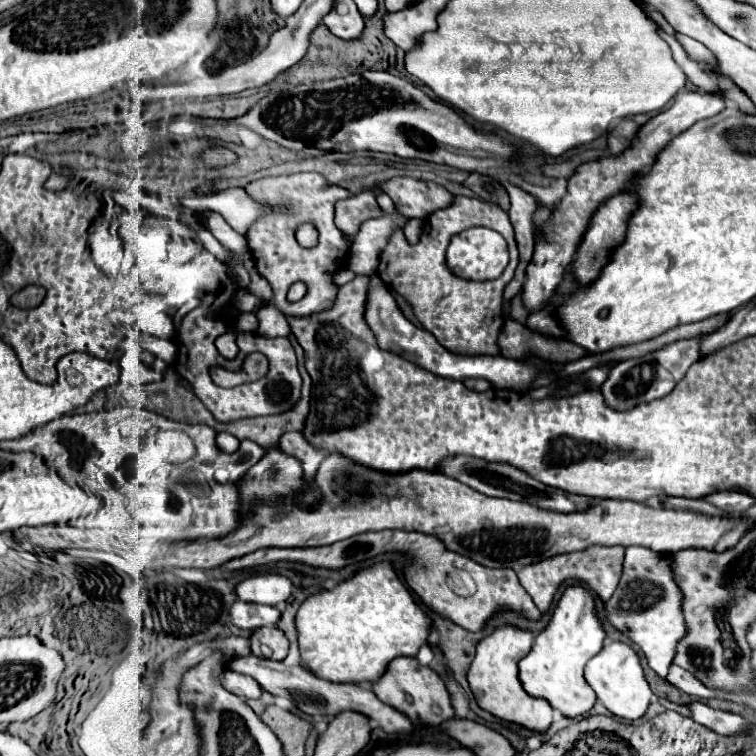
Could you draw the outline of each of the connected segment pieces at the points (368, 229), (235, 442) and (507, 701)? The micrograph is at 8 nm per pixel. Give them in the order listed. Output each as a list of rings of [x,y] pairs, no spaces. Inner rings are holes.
[[[381,195],[379,207],[383,211],[381,219],[365,221],[365,225],[361,227],[361,235],[357,235],[353,245],[349,247],[347,269],[351,269],[353,273],[361,273],[361,275],[375,273],[379,265],[379,255],[387,245],[389,237],[393,235],[395,229],[403,229],[407,223],[407,217],[397,213],[393,201],[387,195]],[[397,215],[403,219],[399,221]]]
[[[217,433],[217,447],[225,453],[233,453],[239,447],[239,439],[233,437],[231,433]]]
[[[499,627],[493,631],[493,635],[485,637],[479,645],[477,645],[477,655],[471,663],[471,669],[467,673],[467,681],[469,687],[475,695],[477,705],[483,711],[489,711],[491,715],[509,721],[509,723],[517,723],[533,733],[543,735],[549,725],[551,725],[551,717],[553,717],[553,709],[545,699],[535,699],[529,697],[527,691],[523,689],[517,673],[517,663],[529,653],[531,643],[533,643],[535,635],[517,627]]]

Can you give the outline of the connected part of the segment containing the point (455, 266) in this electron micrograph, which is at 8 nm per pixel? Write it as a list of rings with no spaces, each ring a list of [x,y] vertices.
[[[473,227],[473,229],[465,229],[459,235],[455,235],[447,247],[447,267],[461,279],[467,281],[489,281],[501,275],[501,271],[507,267],[509,255],[507,255],[507,243],[505,239],[493,231],[493,229],[485,229],[485,227]]]

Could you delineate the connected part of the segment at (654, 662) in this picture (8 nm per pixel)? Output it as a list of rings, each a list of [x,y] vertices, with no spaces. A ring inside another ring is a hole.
[[[627,547],[621,583],[611,599],[605,601],[605,619],[609,625],[643,651],[649,667],[661,679],[667,677],[667,669],[673,663],[675,643],[685,635],[681,591],[675,585],[669,563],[669,555],[657,555],[647,547]]]

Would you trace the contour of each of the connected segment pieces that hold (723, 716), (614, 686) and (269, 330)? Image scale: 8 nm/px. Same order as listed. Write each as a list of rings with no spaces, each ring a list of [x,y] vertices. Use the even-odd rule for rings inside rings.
[[[691,703],[691,711],[693,711],[693,719],[697,723],[705,725],[707,729],[711,729],[719,735],[731,737],[731,735],[749,733],[749,723],[741,715],[727,713],[727,711],[717,711],[717,709],[711,709],[703,703]]]
[[[613,641],[609,647],[603,647],[587,663],[585,681],[597,693],[597,701],[601,701],[607,711],[611,711],[615,717],[627,719],[627,721],[635,721],[635,719],[643,717],[651,703],[651,697],[653,697],[653,691],[651,691],[649,683],[645,681],[643,669],[639,665],[639,655],[631,649],[631,645],[621,643],[621,641]]]
[[[261,307],[257,311],[257,319],[259,319],[257,333],[265,335],[265,337],[287,337],[289,335],[289,325],[287,325],[283,313],[277,315],[277,309]]]

